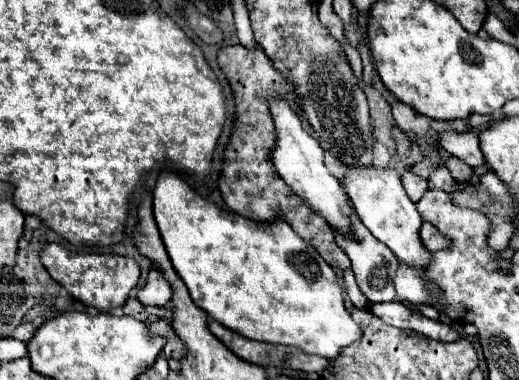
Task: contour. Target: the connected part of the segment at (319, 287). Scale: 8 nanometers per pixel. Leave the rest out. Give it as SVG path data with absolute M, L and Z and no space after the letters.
M162 170L154 188L154 218L172 266L188 286L192 300L226 328L250 340L296 346L328 360L362 338L360 326L350 318L344 306L344 292L334 270L308 240L300 238L290 224L284 222L282 216L262 224L236 212L222 210L214 202L202 198L176 172Z

